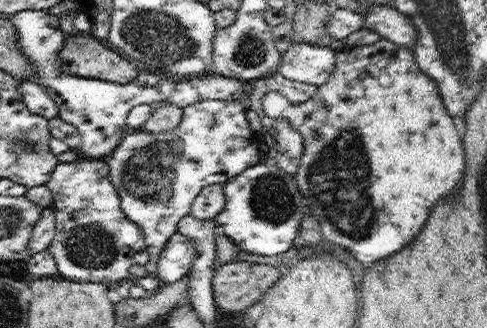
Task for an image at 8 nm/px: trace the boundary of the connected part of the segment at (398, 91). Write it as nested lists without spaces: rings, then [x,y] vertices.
[[[379,38],[377,43],[365,44],[361,47],[346,46],[336,53],[336,68],[333,75],[323,87],[318,88],[311,99],[293,105],[283,95],[271,91],[263,97],[262,108],[265,115],[271,117],[274,121],[289,121],[302,135],[304,150],[300,167],[295,171],[299,191],[305,197],[309,211],[313,211],[311,214],[319,220],[323,237],[327,241],[351,251],[353,257],[361,263],[385,259],[389,255],[401,251],[405,245],[409,245],[419,235],[419,231],[423,229],[423,225],[425,225],[429,213],[433,211],[435,203],[439,203],[445,197],[451,197],[461,187],[463,173],[465,173],[465,153],[463,153],[461,135],[455,128],[455,123],[453,123],[453,118],[445,107],[443,98],[439,95],[439,87],[436,81],[419,69],[412,51],[403,45],[393,44],[387,39]]]

